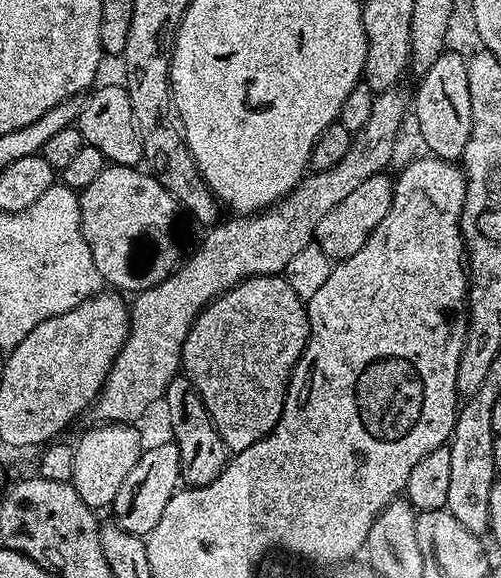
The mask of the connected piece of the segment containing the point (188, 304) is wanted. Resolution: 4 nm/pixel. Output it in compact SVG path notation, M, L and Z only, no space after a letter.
M395 86L375 94L372 114L364 124L364 129L353 132L348 153L344 153L344 158L332 165L332 169L307 174L279 203L273 203L265 211L230 217L234 219L211 226L207 230L210 232L203 237L202 244L191 253L187 263L185 260L173 275L160 281L160 285L152 285L152 289L144 289L133 296L134 303L132 299L128 307L126 340L104 381L102 392L92 404L92 412L94 411L95 417L98 418L95 420L102 423L137 424L148 405L163 398L170 382L180 374L184 341L202 308L246 279L261 275L282 275L288 261L292 261L292 257L296 257L300 249L314 243L316 225L320 225L320 220L332 213L332 209L336 209L336 205L340 205L340 201L349 197L363 181L368 181L368 177L381 175L387 170L386 166L394 155L394 146L398 143L398 134L402 131L402 122L408 119L408 95L400 90Z

